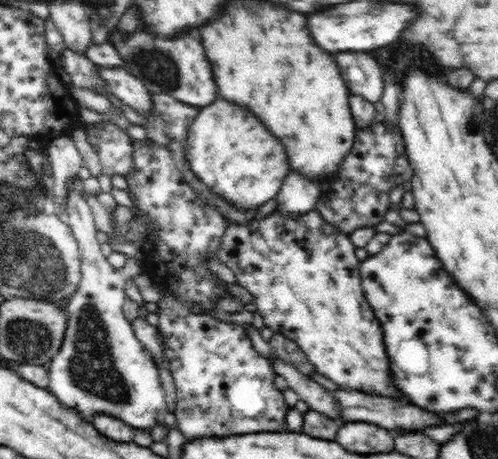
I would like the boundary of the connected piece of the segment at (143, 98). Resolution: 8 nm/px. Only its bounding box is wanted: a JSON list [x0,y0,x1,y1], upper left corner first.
[97,66,153,116]

